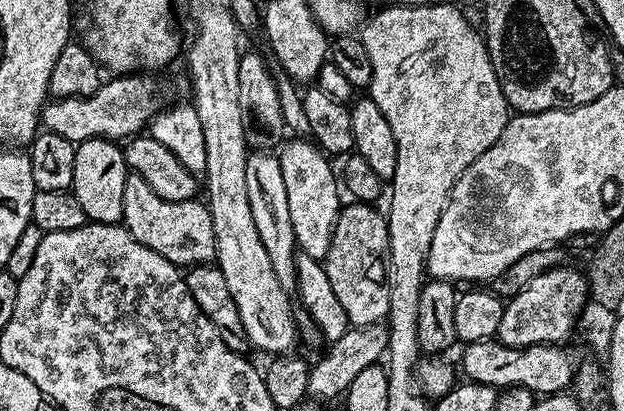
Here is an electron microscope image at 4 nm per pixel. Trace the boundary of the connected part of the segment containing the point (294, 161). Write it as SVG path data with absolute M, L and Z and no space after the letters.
M309 140L288 142L280 147L279 157L283 168L283 184L287 187L287 205L291 211L291 228L295 228L297 249L307 256L324 260L331 248L331 236L343 205L339 178L335 173L335 166L333 170L332 164L329 163L332 161L320 146Z

